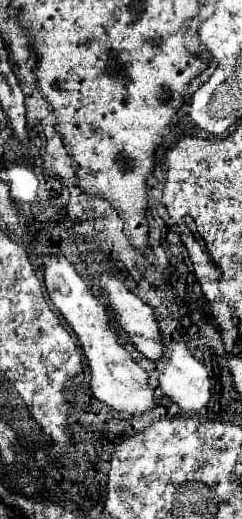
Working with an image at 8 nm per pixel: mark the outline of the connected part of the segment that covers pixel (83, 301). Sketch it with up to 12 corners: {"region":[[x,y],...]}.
{"region":[[45,255],[45,287],[79,337],[91,393],[133,417],[155,407],[107,307],[65,257]]}

